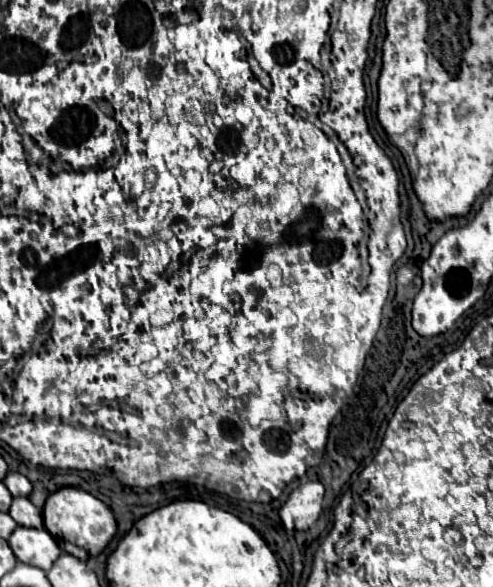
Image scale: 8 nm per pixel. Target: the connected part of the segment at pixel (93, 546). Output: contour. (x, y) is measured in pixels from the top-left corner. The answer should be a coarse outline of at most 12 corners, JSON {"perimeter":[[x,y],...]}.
{"perimeter":[[78,487],[46,499],[44,527],[86,561],[116,533],[112,511]]}

